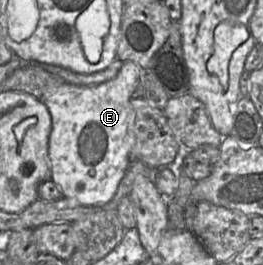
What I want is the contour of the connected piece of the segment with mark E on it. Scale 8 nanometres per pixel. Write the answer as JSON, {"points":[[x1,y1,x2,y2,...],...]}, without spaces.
{"points":[[125,61,115,78,95,86,63,83,53,93,47,93,41,100,47,107,52,122,48,141,48,158,51,167,51,181,62,192,62,197,76,201,83,206,103,206,116,193,118,185,132,161,134,146,135,112,131,106,131,94,142,77,143,70,132,61]]}

